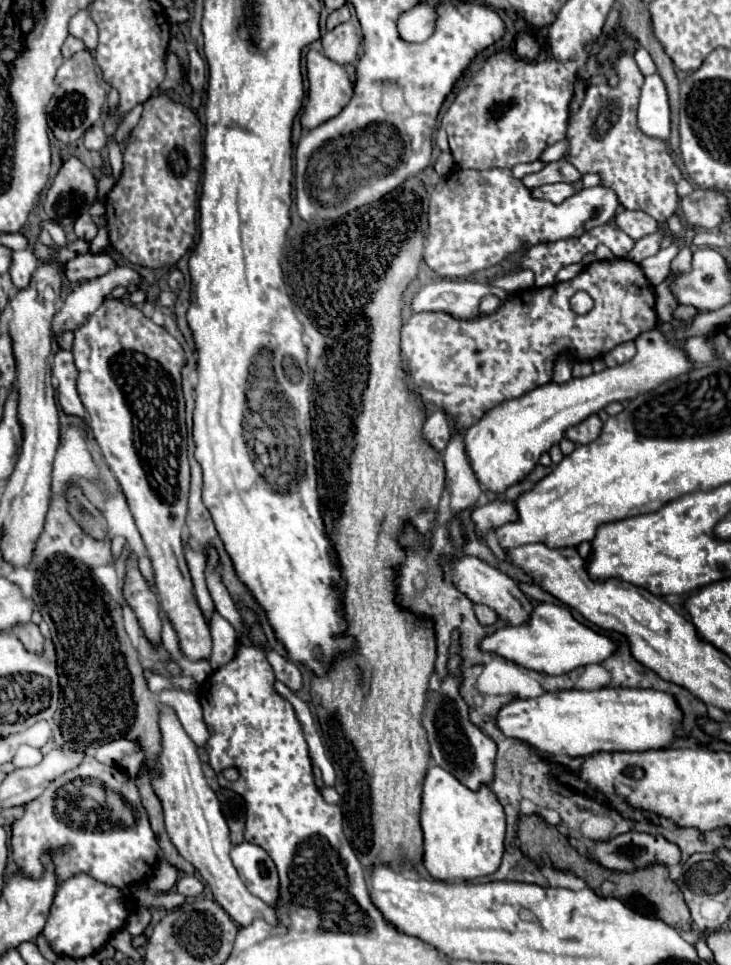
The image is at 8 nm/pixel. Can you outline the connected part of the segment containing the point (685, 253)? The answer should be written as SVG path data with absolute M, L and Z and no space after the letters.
M684 246L678 256L672 260L672 270L674 272L688 272L690 270L690 260L692 260L692 248Z

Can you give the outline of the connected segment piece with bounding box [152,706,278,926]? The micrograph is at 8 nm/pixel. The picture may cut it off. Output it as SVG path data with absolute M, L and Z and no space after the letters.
M162 706L160 712L160 730L162 730L162 754L158 756L160 776L152 780L152 788L156 796L162 800L164 806L164 818L166 818L166 830L180 852L184 860L188 860L200 876L206 880L206 884L212 888L214 900L230 914L234 922L240 926L248 926L254 920L262 918L270 926L276 926L276 912L262 900L258 900L254 894L248 892L248 888L242 884L232 860L230 860L230 832L220 808L220 800L216 792L210 790L206 784L206 778L202 774L202 764L198 758L198 746L188 738L184 732L178 716L172 708Z

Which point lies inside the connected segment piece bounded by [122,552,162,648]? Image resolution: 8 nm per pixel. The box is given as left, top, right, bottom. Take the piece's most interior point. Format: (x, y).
(144, 604)

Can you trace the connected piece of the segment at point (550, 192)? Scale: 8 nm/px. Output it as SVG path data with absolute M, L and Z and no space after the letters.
M558 182L558 184L544 184L540 188L532 190L534 198L542 198L542 200L550 200L554 204L560 204L562 200L570 198L574 194L574 186L568 182Z

